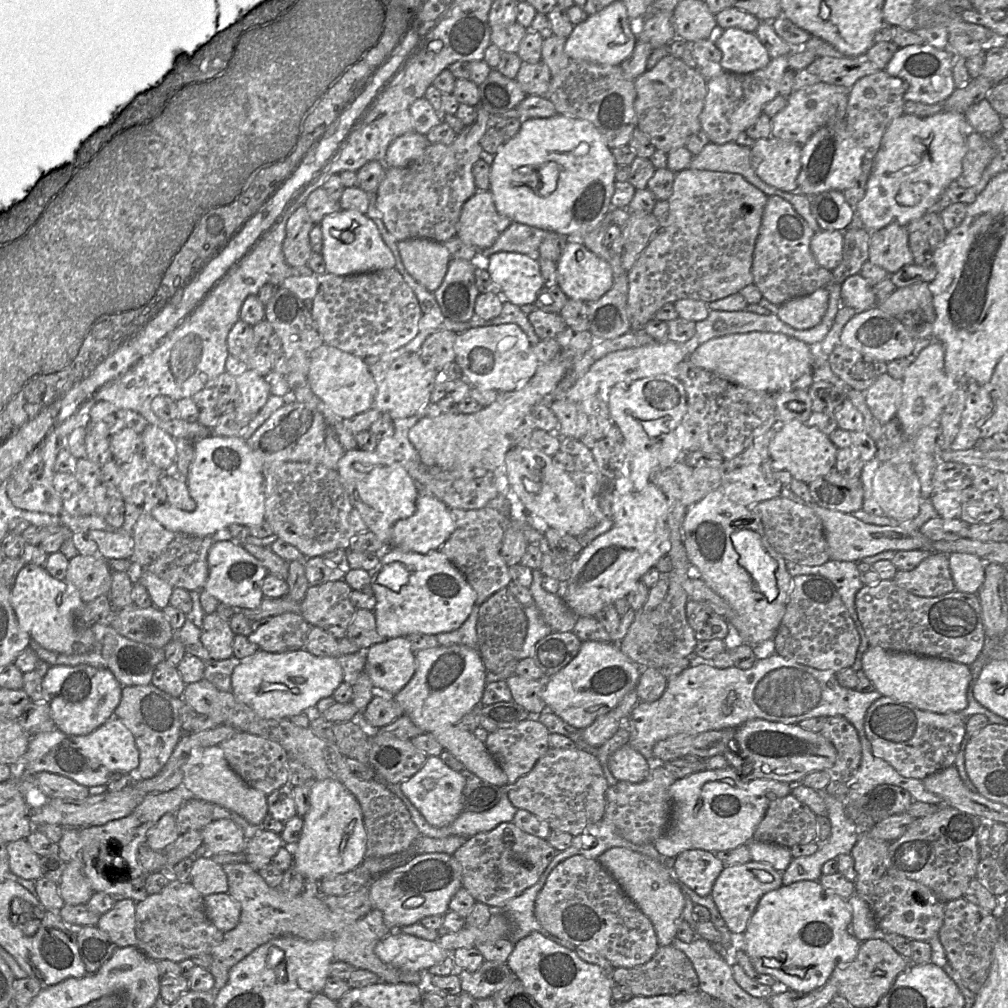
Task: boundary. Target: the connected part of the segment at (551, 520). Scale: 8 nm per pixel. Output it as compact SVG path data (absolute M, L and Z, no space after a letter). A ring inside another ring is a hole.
M512 448L506 455L505 474L512 494L530 516L542 520L548 528L555 528L580 537L596 525L596 518L584 506L572 476L562 465L536 448Z

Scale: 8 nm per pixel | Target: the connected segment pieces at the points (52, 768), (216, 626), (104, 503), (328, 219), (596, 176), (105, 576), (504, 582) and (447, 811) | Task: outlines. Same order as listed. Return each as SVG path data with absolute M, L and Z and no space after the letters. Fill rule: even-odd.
M113 716L107 722L105 722L104 724L99 726L97 729L95 729L93 732L91 732L87 735L70 736L70 735L67 735L67 734L65 734L55 728L51 731L43 732L43 733L40 733L36 736L33 736L33 737L31 737L31 740L29 742L29 746L28 746L28 749L27 749L27 752L25 753L25 755L22 757L22 759L19 761L19 763L17 765L11 765L11 766L20 767L20 773L22 773L23 775L31 775L31 776L35 777L40 772L49 772L49 773L53 773L53 774L67 777L71 780L77 782L78 784L81 784L81 785L89 788L89 787L93 787L93 786L106 785L109 782L110 778L116 773L120 773L120 772L122 772L122 773L135 773L135 770L138 768L138 765L139 765L139 750L136 746L136 743L135 743L132 733L121 722L121 720L119 720L118 718Z
M216 612L205 614L200 640L209 652L211 661L226 660L232 656L234 637L229 621L222 619Z
M112 482L98 484L94 488L95 513L101 516L111 528L119 529L125 519L125 501L118 487Z
M340 210L323 218L320 223L323 232L322 255L326 271L335 275L358 275L392 269L396 259L385 243L375 221L354 210Z
M556 114L550 118L529 118L522 122L522 125L517 134L507 142L504 142L502 145L500 145L497 152L495 153L494 161L491 164L489 191L493 196L497 211L501 215L508 217L512 222L527 224L566 236L584 236L586 233L592 231L600 223L602 218L611 207L611 198L614 193L614 186L616 182L615 173L617 166L618 165L615 162L611 149L605 143L600 132L589 121L560 114Z
M98 550L94 555L76 555L69 560L65 581L72 584L85 604L100 596L108 596L112 570Z
M485 507L477 510L451 510L455 529L440 551L465 575L476 592L477 605L481 605L495 592L507 588L511 582L509 567L500 553L504 527L486 511Z
M428 756L422 768L409 779L402 781L399 786L430 825L444 827L452 823L463 811L462 793L465 783L466 777L449 768L440 756ZM425 778L434 780L435 786L432 790L423 787L422 781Z

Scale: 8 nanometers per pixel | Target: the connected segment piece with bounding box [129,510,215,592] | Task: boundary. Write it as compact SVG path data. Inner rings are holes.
M145 510L134 527L132 538L130 563L138 564L142 570L166 581L173 589L203 590L209 572L207 555L215 543L212 537L196 537L167 530L151 515L150 510Z

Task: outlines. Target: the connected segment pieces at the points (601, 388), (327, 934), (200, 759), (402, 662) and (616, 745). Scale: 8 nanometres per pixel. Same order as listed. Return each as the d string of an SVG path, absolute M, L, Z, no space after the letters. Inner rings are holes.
M666 340L609 352L591 365L589 370L564 393L564 398L575 403L582 403L598 392L609 392L616 384L631 383L641 378L667 374L677 364L688 359L689 355L682 344Z
M227 863L222 866L228 880L227 893L240 906L240 920L235 928L224 933L221 943L210 952L213 961L209 971L214 976L215 989L220 990L226 985L229 970L234 965L242 961L258 947L281 936L293 936L308 941L331 939L334 943L334 961L346 962L355 969L373 972L380 978L382 983L418 984L423 985L423 987L427 989L427 975L424 972L404 971L392 967L379 959L375 954L375 947L381 939L376 938L363 918L356 919L353 915L348 915L348 913L337 913L331 910L320 896L308 898L298 895L296 897L290 897L281 892L278 888L268 886L265 880L260 876L259 871L255 871L248 863Z
M219 746L192 749L182 770L182 787L188 795L232 810L255 826L260 826L268 815L267 795L248 786L230 768Z
M406 637L374 644L365 651L365 658L365 671L371 684L382 694L395 695L415 673L416 653Z
M772 653L764 658L757 658L755 664L747 670L729 667L718 669L711 662L697 662L696 665L688 666L681 674L667 680L666 690L660 699L654 702L640 701L624 719L616 733L598 748L586 745L582 740L580 731L564 722L557 715L547 709L539 714L538 720L544 724L550 733L559 733L572 739L577 747L583 748L597 756L610 785L614 785L618 780L609 769L608 759L612 753L624 745L630 745L640 752L651 765L661 765L653 757L654 745L662 740L675 735L693 735L708 731L718 731L723 729L735 729L749 720L761 719L784 724L798 724L800 721L814 717L845 717L857 731L865 732L865 715L868 708L874 701L882 697L881 693L874 690L863 693L854 689L842 687L836 678L836 673L832 670L818 670L791 659L784 658L776 653Z

